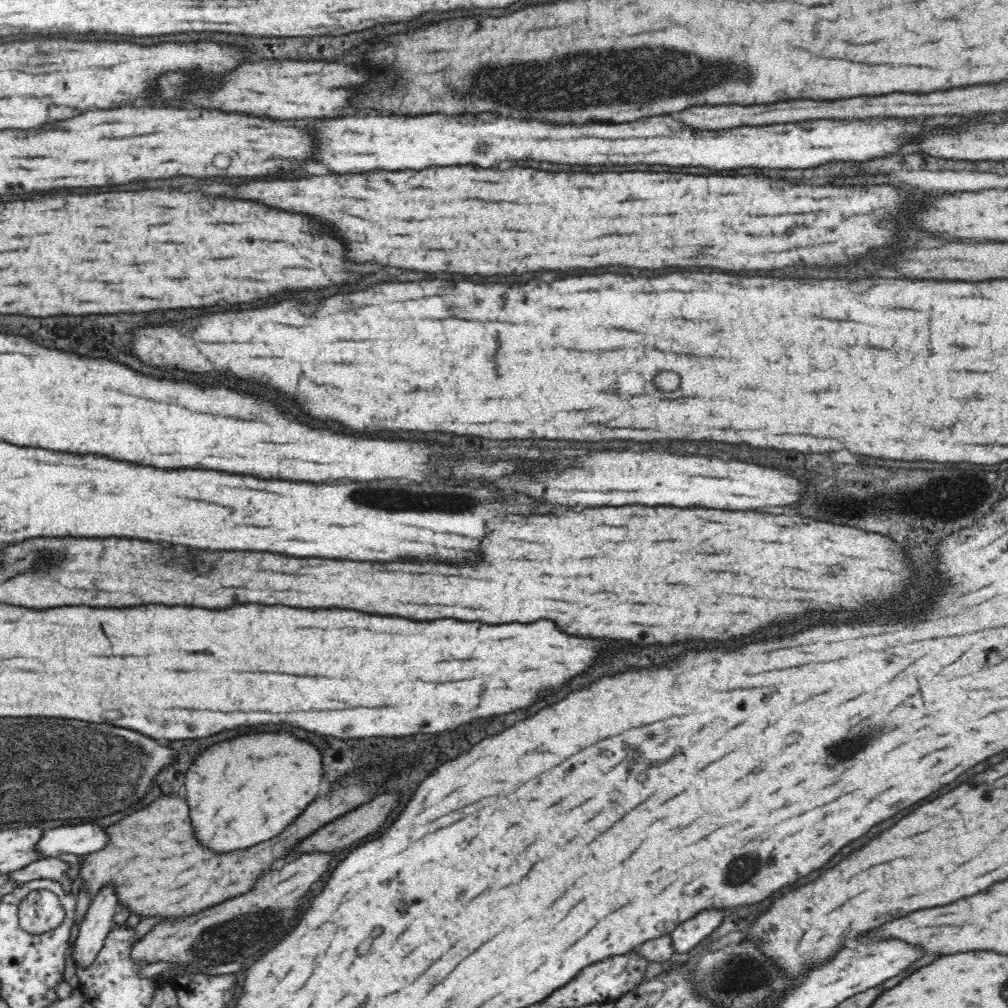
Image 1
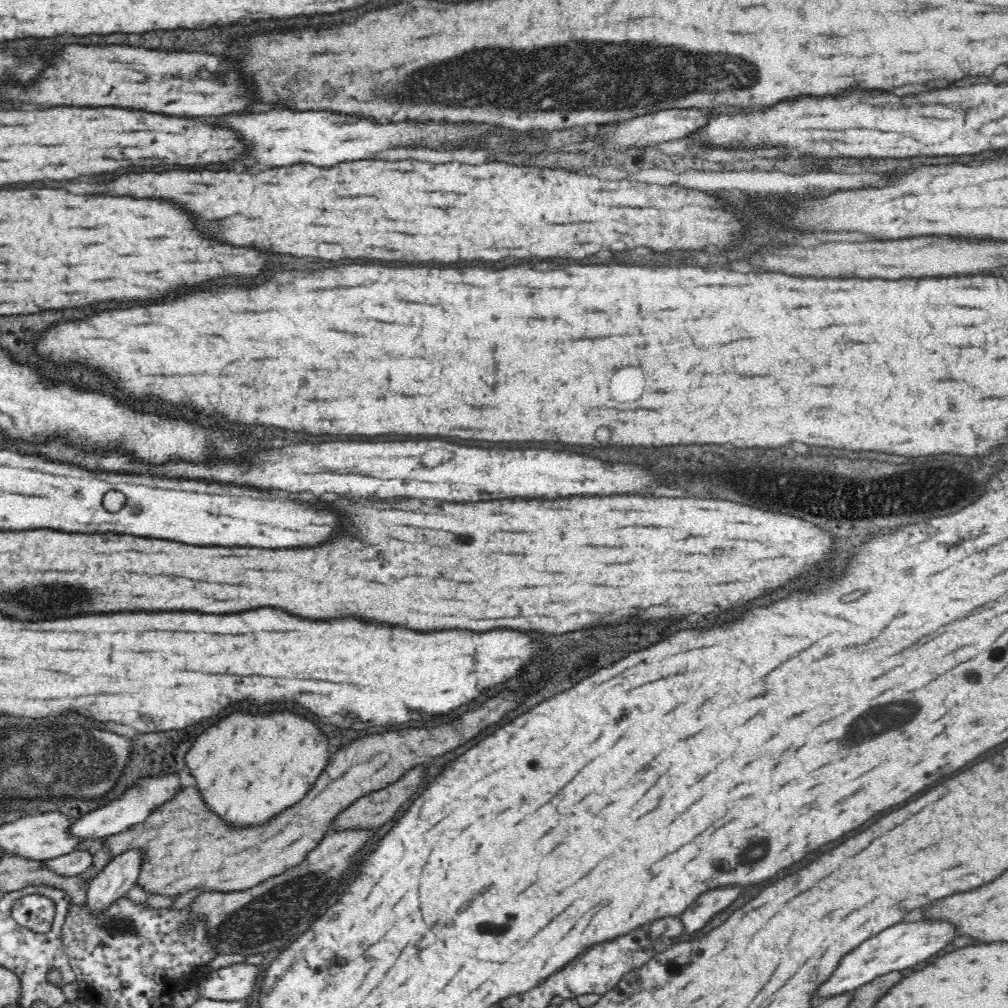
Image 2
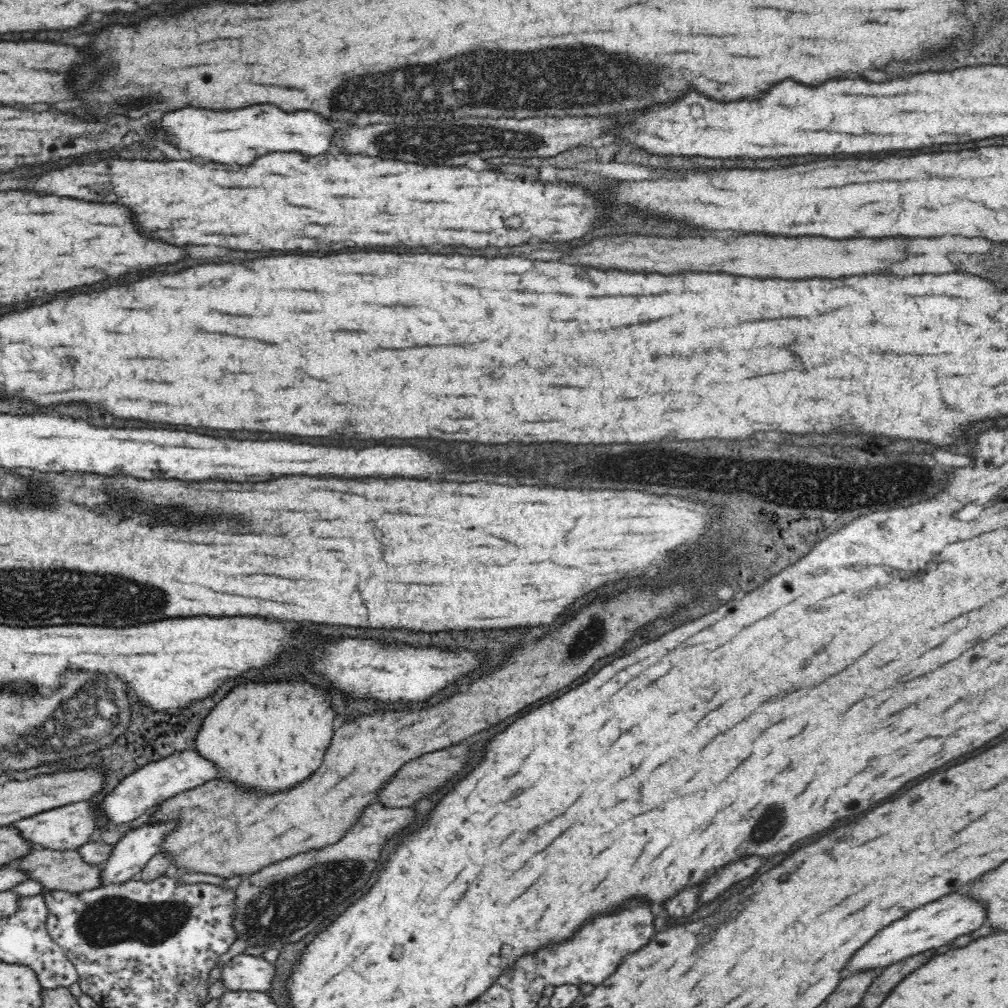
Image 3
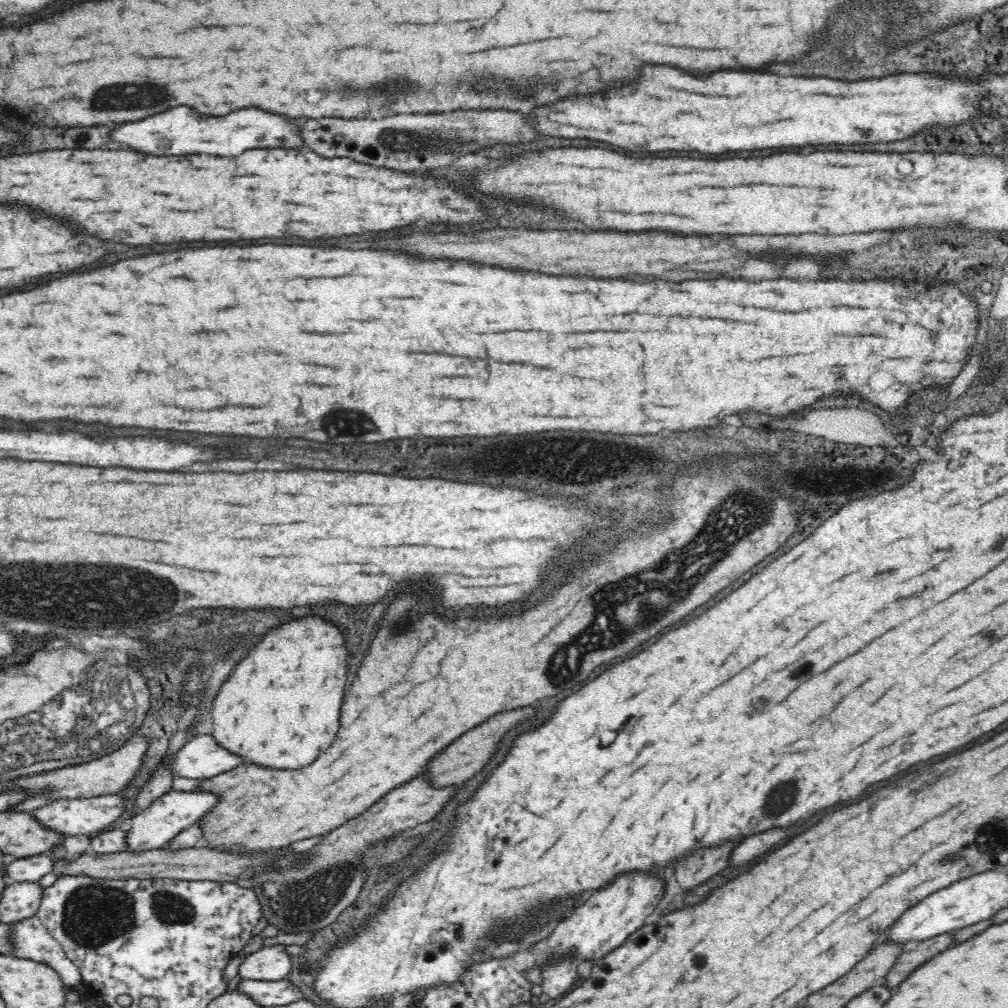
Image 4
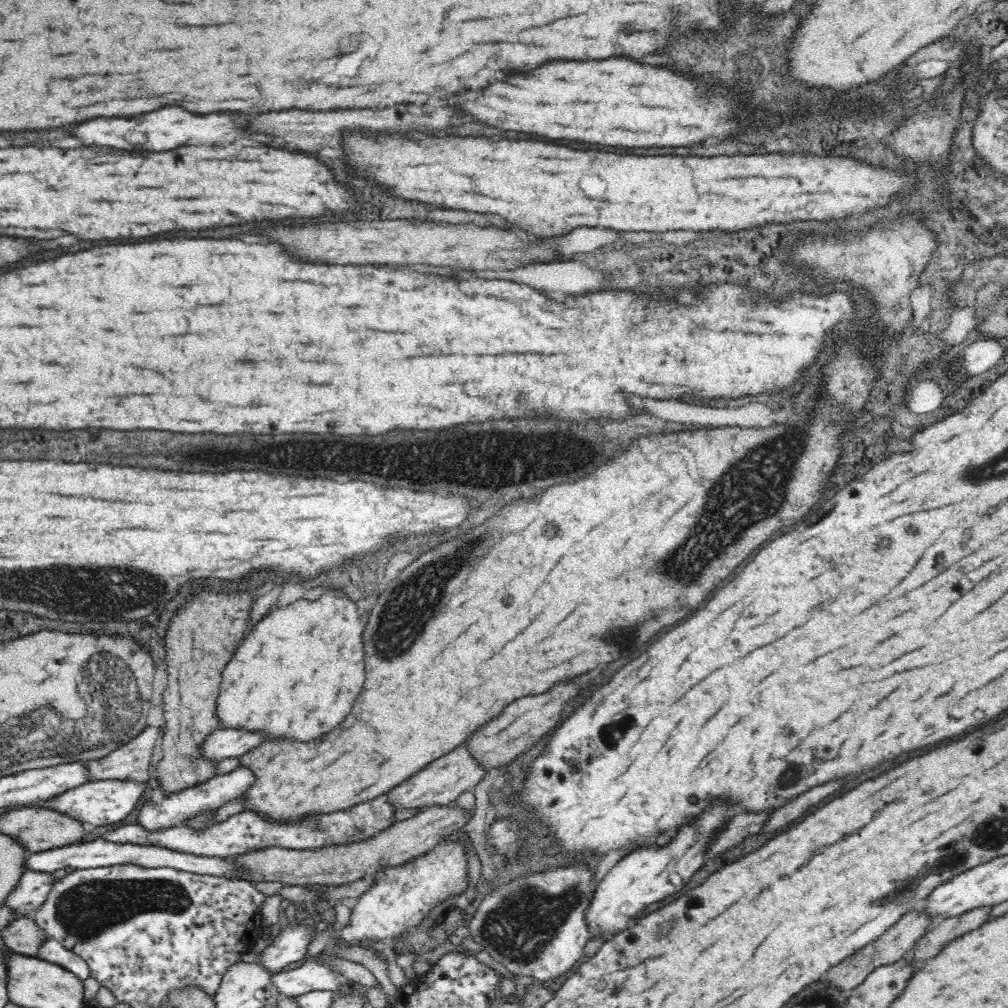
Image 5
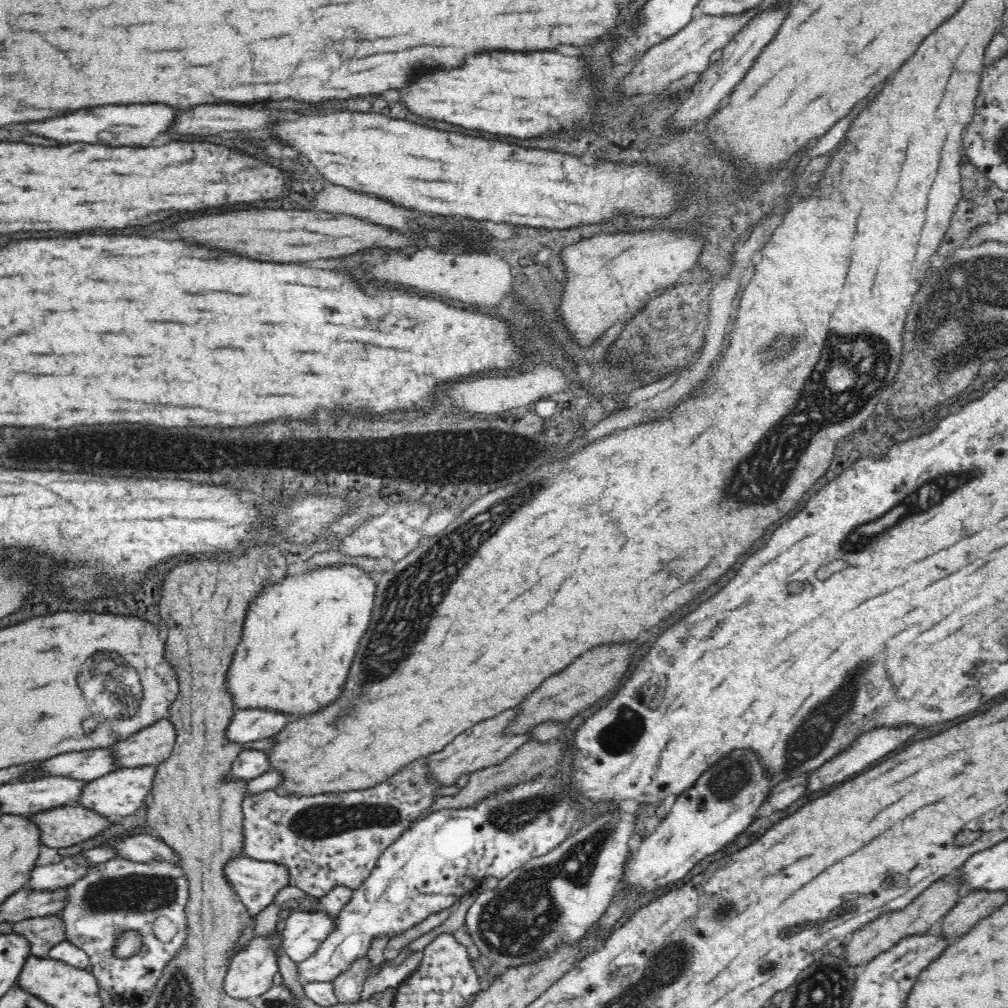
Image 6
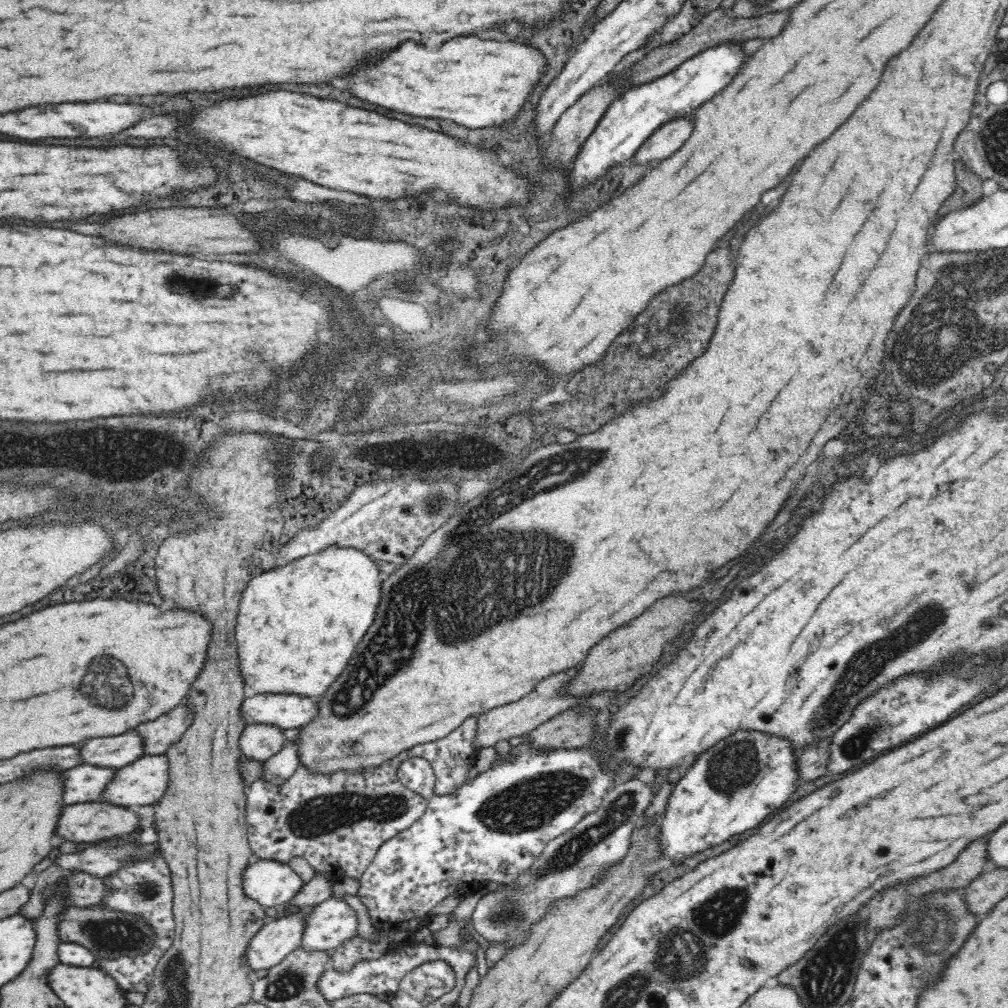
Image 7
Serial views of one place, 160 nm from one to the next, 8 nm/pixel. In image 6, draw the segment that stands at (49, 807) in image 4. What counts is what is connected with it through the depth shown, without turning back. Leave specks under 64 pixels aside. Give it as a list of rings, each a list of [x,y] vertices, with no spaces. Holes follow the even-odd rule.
[[[154,765],[116,769],[96,780],[85,783],[74,804],[114,820],[122,816],[130,816],[142,806],[144,800],[149,799],[155,772]]]

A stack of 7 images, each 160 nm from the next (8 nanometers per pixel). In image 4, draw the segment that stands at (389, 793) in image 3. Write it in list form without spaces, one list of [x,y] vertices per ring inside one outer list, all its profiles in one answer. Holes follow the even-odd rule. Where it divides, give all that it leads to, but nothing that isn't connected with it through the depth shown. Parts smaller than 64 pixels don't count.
[[[528,706],[528,708],[522,708],[522,710],[510,710],[510,712],[502,712],[502,714],[492,716],[492,718],[486,720],[484,724],[476,726],[474,730],[466,732],[466,734],[460,736],[456,742],[452,742],[452,746],[448,746],[448,750],[444,750],[442,754],[434,756],[432,760],[428,760],[426,772],[424,772],[422,776],[416,777],[425,778],[424,781],[426,781],[428,785],[436,787],[436,789],[456,786],[472,778],[476,772],[480,772],[480,768],[484,768],[484,766],[492,760],[492,754],[496,752],[498,742],[502,740],[502,736],[508,734],[518,722],[524,722],[524,720],[536,716],[536,710],[538,710],[538,708]]]

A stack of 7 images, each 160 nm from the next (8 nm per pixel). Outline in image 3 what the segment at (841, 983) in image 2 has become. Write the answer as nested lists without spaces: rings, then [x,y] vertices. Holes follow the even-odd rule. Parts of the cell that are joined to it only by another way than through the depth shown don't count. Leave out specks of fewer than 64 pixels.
[[[960,894],[942,896],[940,900],[926,904],[918,910],[912,910],[904,918],[900,918],[900,920],[892,922],[890,926],[886,926],[884,930],[880,930],[880,934],[876,934],[876,938],[872,938],[852,954],[852,958],[844,966],[846,970],[842,970],[843,977],[860,971],[882,970],[891,964],[924,953],[930,948],[940,948],[940,946],[956,940],[960,934],[968,934],[968,932],[976,930],[978,926],[982,926],[984,916],[986,916],[986,912],[984,912],[982,904],[978,904],[976,900],[970,900]]]

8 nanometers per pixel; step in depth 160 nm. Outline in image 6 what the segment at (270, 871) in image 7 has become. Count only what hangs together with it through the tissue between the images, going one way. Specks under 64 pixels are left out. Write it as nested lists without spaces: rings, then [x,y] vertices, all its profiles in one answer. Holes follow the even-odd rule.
[[[242,856],[230,858],[224,864],[224,877],[255,922],[257,914],[270,906],[274,896],[289,885],[290,873],[284,865]]]

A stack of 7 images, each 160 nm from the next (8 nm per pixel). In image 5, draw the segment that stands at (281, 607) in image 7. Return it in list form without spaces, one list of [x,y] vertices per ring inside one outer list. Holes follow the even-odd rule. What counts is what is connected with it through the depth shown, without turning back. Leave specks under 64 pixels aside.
[[[330,590],[316,602],[298,600],[288,608],[278,608],[258,622],[236,650],[232,662],[222,672],[222,684],[216,702],[221,728],[244,729],[260,733],[264,741],[310,742],[338,726],[352,710],[364,684],[364,644],[362,632],[366,616],[360,618],[352,600],[338,600],[338,590]]]

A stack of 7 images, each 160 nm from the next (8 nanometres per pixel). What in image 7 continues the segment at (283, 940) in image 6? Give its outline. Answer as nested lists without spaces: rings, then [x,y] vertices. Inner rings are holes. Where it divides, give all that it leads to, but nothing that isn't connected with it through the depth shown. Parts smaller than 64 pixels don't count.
[[[330,897],[328,900],[317,904],[302,916],[302,938],[300,938],[300,947],[304,951],[326,951],[335,949],[344,941],[354,937],[356,928],[358,928],[358,918],[356,912],[342,899]]]

